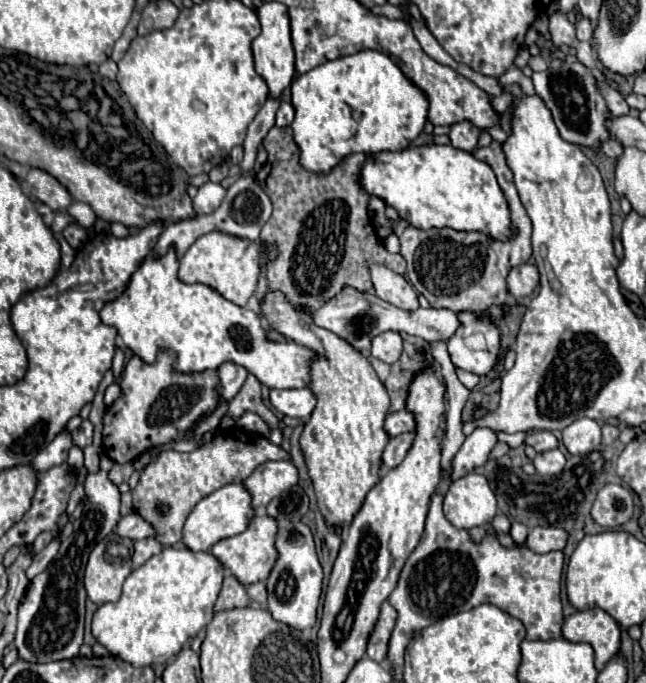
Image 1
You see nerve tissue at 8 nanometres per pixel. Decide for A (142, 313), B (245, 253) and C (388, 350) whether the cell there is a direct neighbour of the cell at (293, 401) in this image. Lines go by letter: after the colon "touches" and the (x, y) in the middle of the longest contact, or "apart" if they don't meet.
A: touches (289, 388)
B: apart
C: apart

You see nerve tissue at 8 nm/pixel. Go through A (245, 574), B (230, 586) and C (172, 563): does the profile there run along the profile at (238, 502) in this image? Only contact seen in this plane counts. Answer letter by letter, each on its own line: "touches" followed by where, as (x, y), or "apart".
A: touches (234, 535)
B: apart
C: touches (197, 551)

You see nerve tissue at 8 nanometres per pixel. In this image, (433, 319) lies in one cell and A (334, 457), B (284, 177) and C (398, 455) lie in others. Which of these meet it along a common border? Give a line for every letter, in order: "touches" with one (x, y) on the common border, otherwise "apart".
A: touches (333, 332)
B: touches (341, 290)
C: apart

